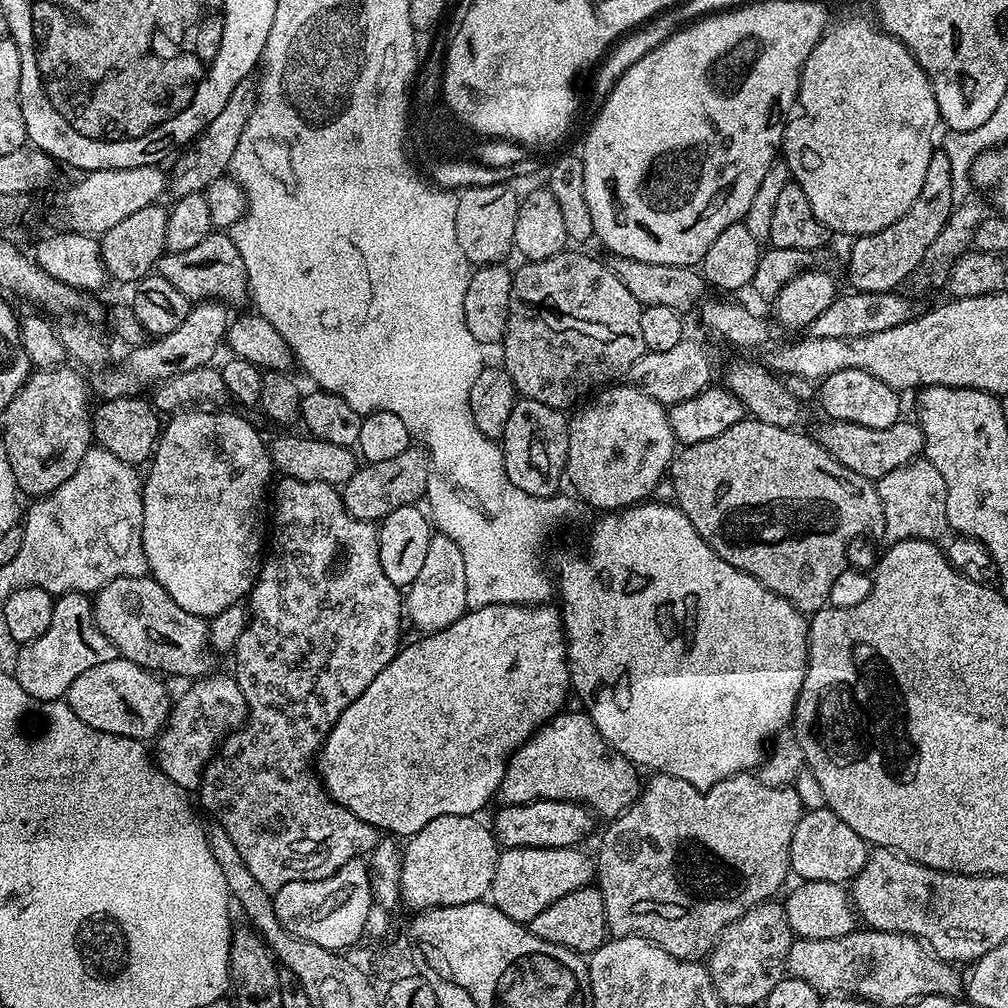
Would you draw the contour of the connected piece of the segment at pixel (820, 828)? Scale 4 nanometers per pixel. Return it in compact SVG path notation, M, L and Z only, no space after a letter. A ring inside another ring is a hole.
M810 808L800 817L794 830L794 838L790 838L790 868L800 875L801 881L834 882L847 885L860 875L866 866L870 846L838 814L829 808Z

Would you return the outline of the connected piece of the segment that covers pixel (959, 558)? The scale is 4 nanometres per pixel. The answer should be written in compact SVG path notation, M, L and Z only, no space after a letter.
M917 458L898 470L890 470L875 481L876 493L882 502L884 536L889 541L925 540L940 547L952 567L979 584L991 585L996 564L987 548L978 540L965 538L953 530L946 518L946 482L927 458Z

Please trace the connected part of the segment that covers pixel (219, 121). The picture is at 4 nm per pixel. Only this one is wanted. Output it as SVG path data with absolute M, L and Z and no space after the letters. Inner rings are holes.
M248 82L238 85L234 94L230 94L230 102L226 102L222 114L218 114L218 118L206 125L191 145L175 157L177 160L172 172L170 168L170 192L173 192L173 197L189 196L191 192L203 193L210 186L210 182L225 175L230 158L234 154L234 146L238 146L238 138L242 134L248 115L252 113L253 103L253 85Z

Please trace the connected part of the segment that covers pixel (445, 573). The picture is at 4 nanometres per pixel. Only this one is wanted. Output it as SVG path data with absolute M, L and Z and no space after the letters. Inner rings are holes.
M434 534L426 550L426 563L418 578L406 589L406 616L421 633L437 632L462 618L469 611L466 602L466 566L462 566L462 550L451 538Z

